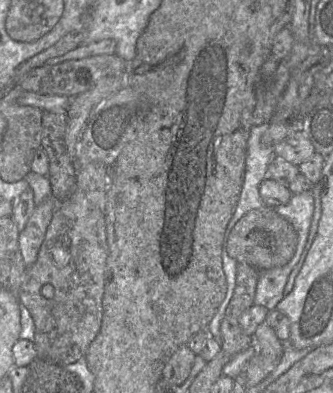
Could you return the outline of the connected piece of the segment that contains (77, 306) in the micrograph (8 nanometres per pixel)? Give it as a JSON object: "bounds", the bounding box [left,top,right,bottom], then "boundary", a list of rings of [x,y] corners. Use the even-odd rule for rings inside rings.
{"bounds":[18,162,109,365],"boundary":[[[99,162],[76,163],[76,185],[72,195],[57,202],[37,259],[26,269],[18,299],[30,312],[34,322],[33,344],[38,358],[57,365],[67,365],[83,358],[97,336],[103,315],[102,299],[108,245],[105,226],[105,201],[109,169]]]}

